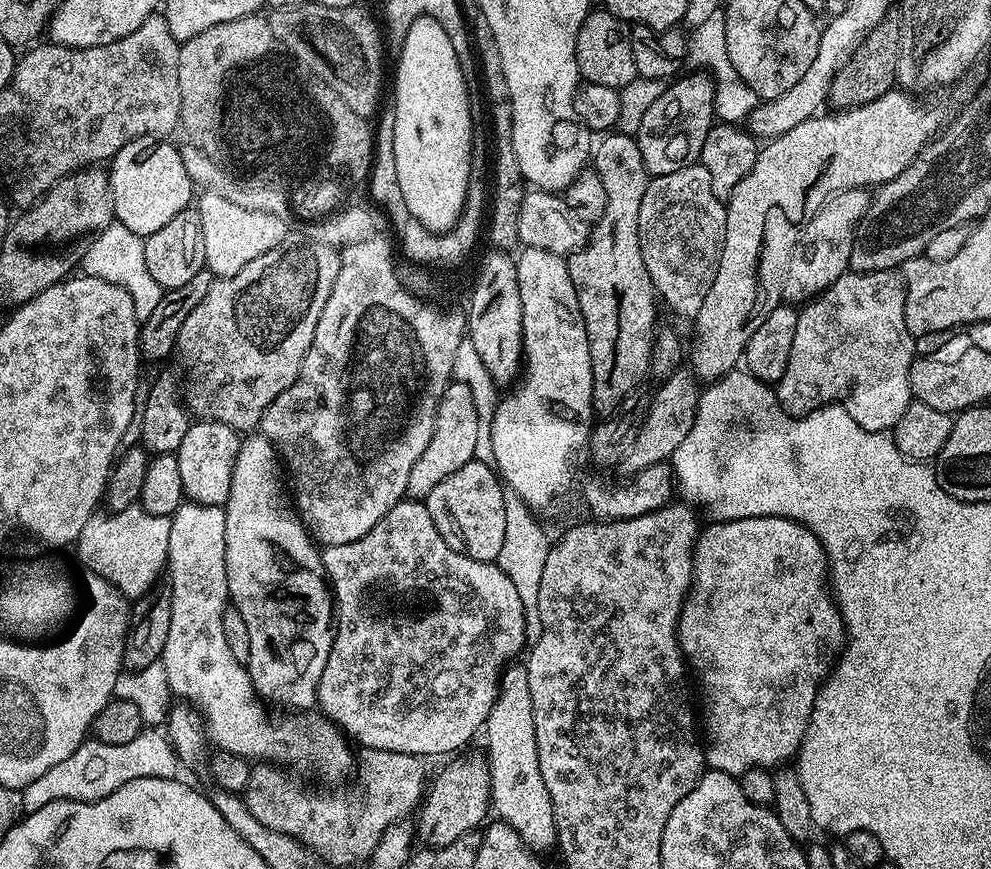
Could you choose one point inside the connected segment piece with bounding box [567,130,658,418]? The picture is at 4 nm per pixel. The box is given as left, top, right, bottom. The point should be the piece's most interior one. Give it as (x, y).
(615, 293)

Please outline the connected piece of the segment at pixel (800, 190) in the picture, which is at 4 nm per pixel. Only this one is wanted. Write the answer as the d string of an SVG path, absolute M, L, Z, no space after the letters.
M891 90L865 105L832 110L829 116L817 114L806 118L806 122L798 122L798 126L767 141L757 151L750 174L734 186L726 201L726 234L718 274L714 274L714 286L710 286L710 294L706 294L706 302L702 302L702 310L698 310L694 318L696 337L692 340L690 371L697 381L720 380L733 371L741 363L754 330L758 330L766 314L782 302L788 265L792 251L800 242L800 230L806 223L806 213L818 211L836 192L847 188L868 190L898 178L898 174L902 174L902 170L906 170L906 166L910 166L916 155L943 129L946 123L943 110L932 104L923 104L920 100L923 99L907 90Z

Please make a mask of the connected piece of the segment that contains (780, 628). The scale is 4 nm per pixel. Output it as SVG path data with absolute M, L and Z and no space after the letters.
M751 516L737 520L712 522L705 527L698 539L696 549L692 551L692 585L688 588L688 599L680 610L680 621L676 627L676 637L680 650L684 653L687 667L696 671L696 680L700 683L700 696L704 699L704 732L708 735L708 744L704 748L704 762L711 771L725 772L739 778L751 768L775 769L784 766L797 755L804 737L804 727L812 713L820 686L828 677L835 663L844 651L846 633L844 619L830 591L830 569L828 556L820 540L804 524L781 516Z

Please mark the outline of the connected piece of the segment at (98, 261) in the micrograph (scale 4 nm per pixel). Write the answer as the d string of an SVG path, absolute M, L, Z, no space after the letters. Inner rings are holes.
M115 222L102 230L100 237L85 250L78 268L83 275L102 278L106 282L114 282L114 286L125 288L134 298L134 314L141 322L150 318L150 313L158 307L158 302L165 294L165 289L160 288L154 278L150 278L150 270L146 270L144 237Z

